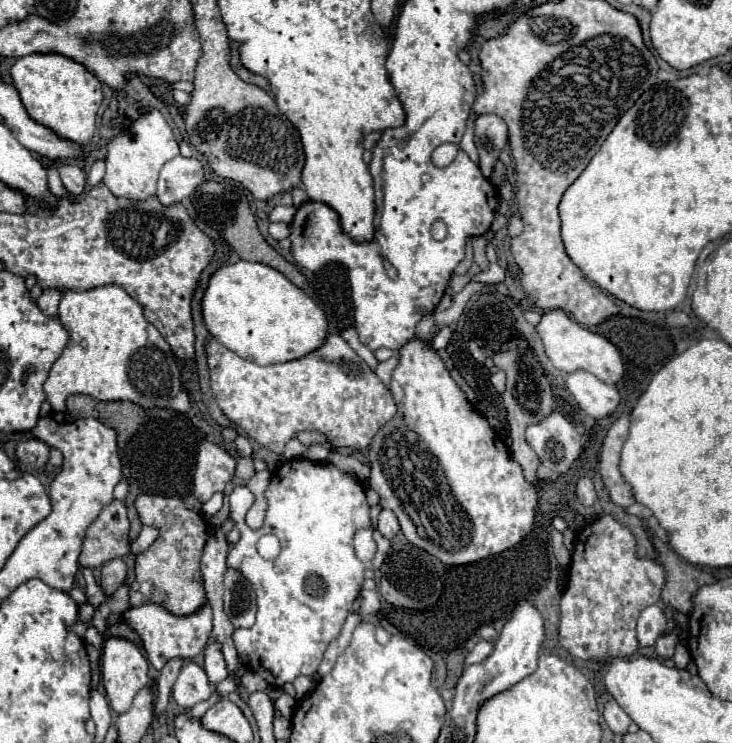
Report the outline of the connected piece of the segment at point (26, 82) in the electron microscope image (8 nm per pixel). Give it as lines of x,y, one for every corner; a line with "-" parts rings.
34,53
18,57
10,73
28,115
36,123
82,147
92,141
96,131
96,113
102,103
102,85
92,73
86,71
84,65
56,53

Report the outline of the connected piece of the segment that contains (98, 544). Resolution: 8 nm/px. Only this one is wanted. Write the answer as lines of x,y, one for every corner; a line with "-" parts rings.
112,501
110,505
106,505
86,531
78,559
80,567
94,569
102,567
110,559
126,557
130,551
128,529
130,523
124,501

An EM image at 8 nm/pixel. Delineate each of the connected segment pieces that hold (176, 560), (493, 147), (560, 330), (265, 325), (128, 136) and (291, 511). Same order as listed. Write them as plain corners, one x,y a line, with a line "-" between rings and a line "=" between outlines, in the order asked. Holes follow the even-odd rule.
138,495
136,509
144,525
160,531
158,539
140,555
136,555
136,581
130,585
130,607
144,603
162,605
174,615
190,615
206,603
200,573
200,557
208,539
208,525
200,513
186,509
180,497
=
480,115
476,119
474,141
480,153
480,167
486,177
492,175
492,167
498,161
500,151
508,143
508,127
498,115
=
554,309
554,311
544,311
540,323
536,325
536,331
544,343
544,351
548,355
548,359
552,361
552,365
562,371
562,373
574,373
578,369
590,371
592,375
596,375
600,381
614,385
616,381
622,379
624,375
624,363
622,363
622,355
618,353
618,349
604,339
602,335
590,331
588,327
578,325
568,313
564,313
562,309
=
252,261
222,265
210,275
202,297
206,329
226,349
258,365
292,361
318,349
326,339
328,321
324,311
280,271
=
148,109
148,113
140,119
136,119
130,129
120,131
110,143
108,143
108,153
106,153
106,175
104,183
116,197
126,197
134,201
144,201
150,199
156,193
156,183
158,183
158,173
162,165
176,157
178,143
174,139
172,129
168,127
166,119
162,117
160,111
=
312,461
284,463
274,473
270,485
264,491
264,497
268,499
266,521
258,531
252,531
244,523
244,517
254,503
254,493
246,485
240,485
232,491
230,517
234,519
236,529
240,531
240,541
232,545
226,563
228,567
238,569
252,583
258,603
256,623
250,629
236,629
234,645
250,671
262,675
268,681
268,685
282,687
284,683
294,681
298,675
312,677
318,671
322,653
326,651
328,643
334,637
338,637
344,619
352,611
354,599
358,597
364,583
364,571
368,567
356,557
352,541
358,529
370,527
370,507
366,503
364,487
356,479
338,471
332,465
320,465
-
264,533
276,535
282,543
282,553
274,561
262,559
256,551
256,543

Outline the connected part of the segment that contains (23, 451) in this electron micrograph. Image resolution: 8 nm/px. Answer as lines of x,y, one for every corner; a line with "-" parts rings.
40,439
20,442
16,447
17,461
28,469
44,469
48,457
50,457
50,447

